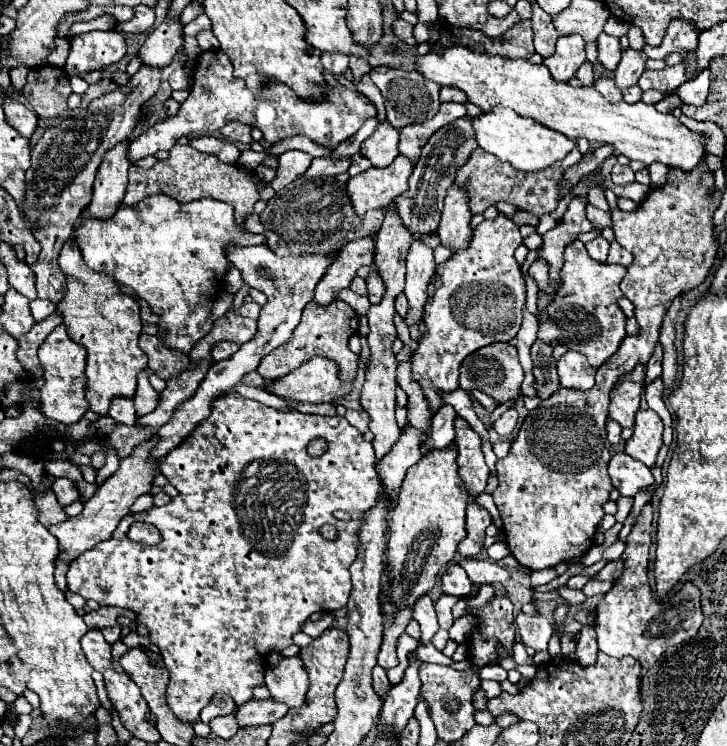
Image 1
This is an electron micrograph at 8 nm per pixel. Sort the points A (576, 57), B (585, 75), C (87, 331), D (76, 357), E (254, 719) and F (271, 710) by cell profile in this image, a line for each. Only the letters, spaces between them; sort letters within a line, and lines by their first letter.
A
B
C
D
E F

